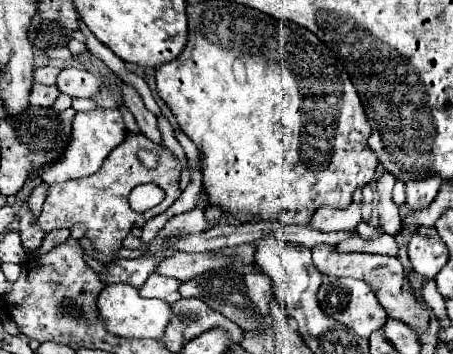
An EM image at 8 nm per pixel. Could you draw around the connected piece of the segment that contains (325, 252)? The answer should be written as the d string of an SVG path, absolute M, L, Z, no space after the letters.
M319 245L311 249L315 267L323 275L335 275L335 277L353 277L365 281L373 293L377 295L379 303L387 311L387 317L403 321L407 327L411 327L417 335L427 331L429 327L429 307L417 299L413 287L409 285L409 277L405 275L405 269L397 257L385 257L385 255L371 255L371 253L337 253L331 245Z

